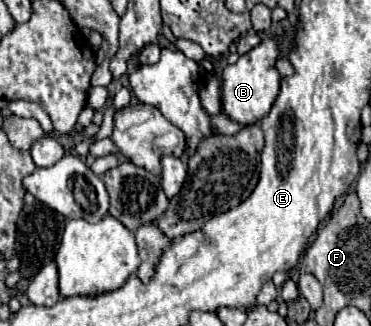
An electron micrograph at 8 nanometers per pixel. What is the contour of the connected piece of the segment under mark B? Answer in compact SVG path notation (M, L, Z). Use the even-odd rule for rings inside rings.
M268 38L260 42L256 48L252 48L248 54L240 56L236 64L228 64L222 72L222 112L242 124L258 124L266 112L270 112L270 106L274 104L278 90L280 90L280 74L274 68L274 62L278 58L278 40Z

